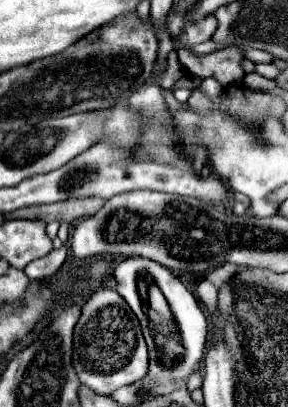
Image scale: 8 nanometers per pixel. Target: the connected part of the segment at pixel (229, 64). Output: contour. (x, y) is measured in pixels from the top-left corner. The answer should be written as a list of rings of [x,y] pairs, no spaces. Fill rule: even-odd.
[[[237,46],[223,48],[205,56],[193,56],[189,50],[179,50],[179,62],[187,68],[191,76],[215,78],[223,88],[239,84],[245,76],[243,70],[243,50]]]

